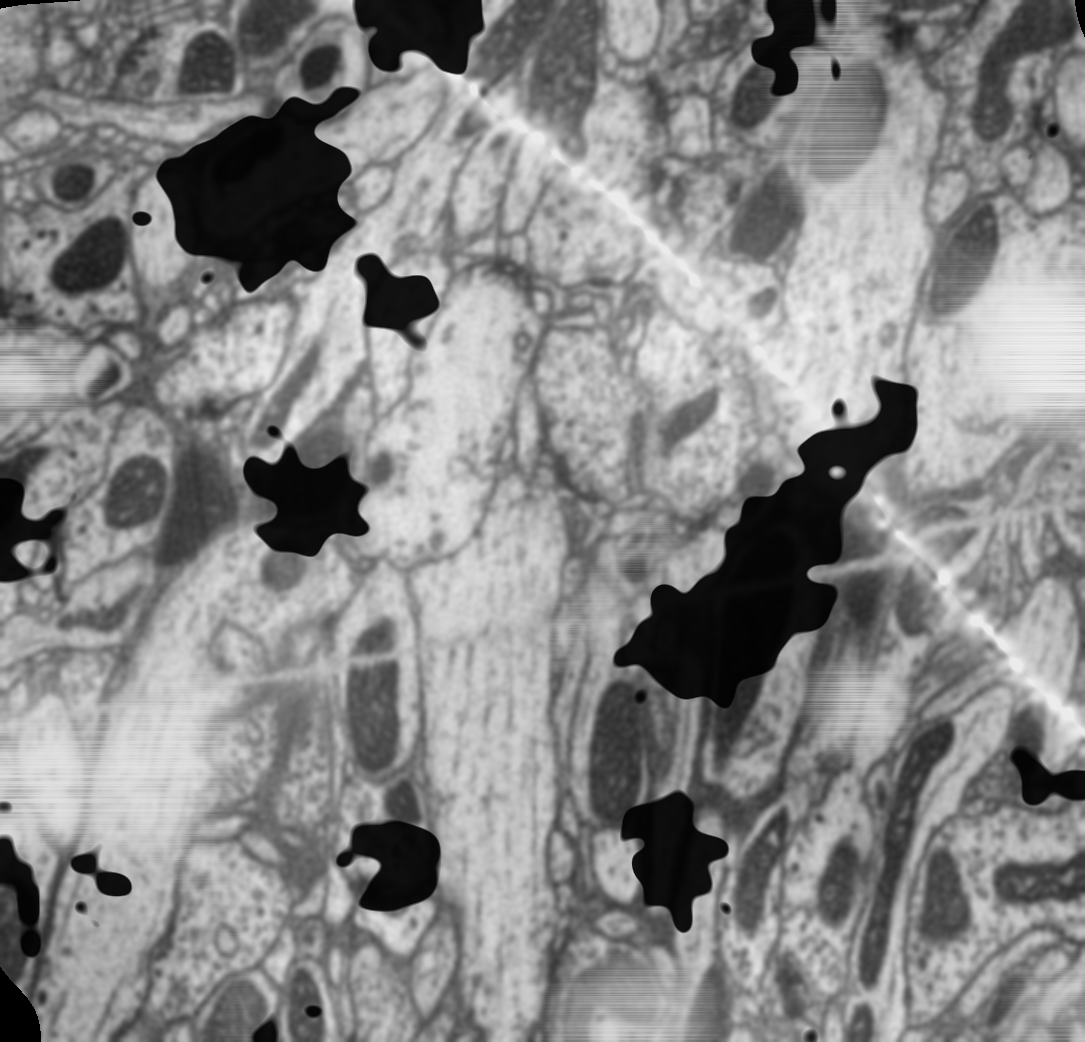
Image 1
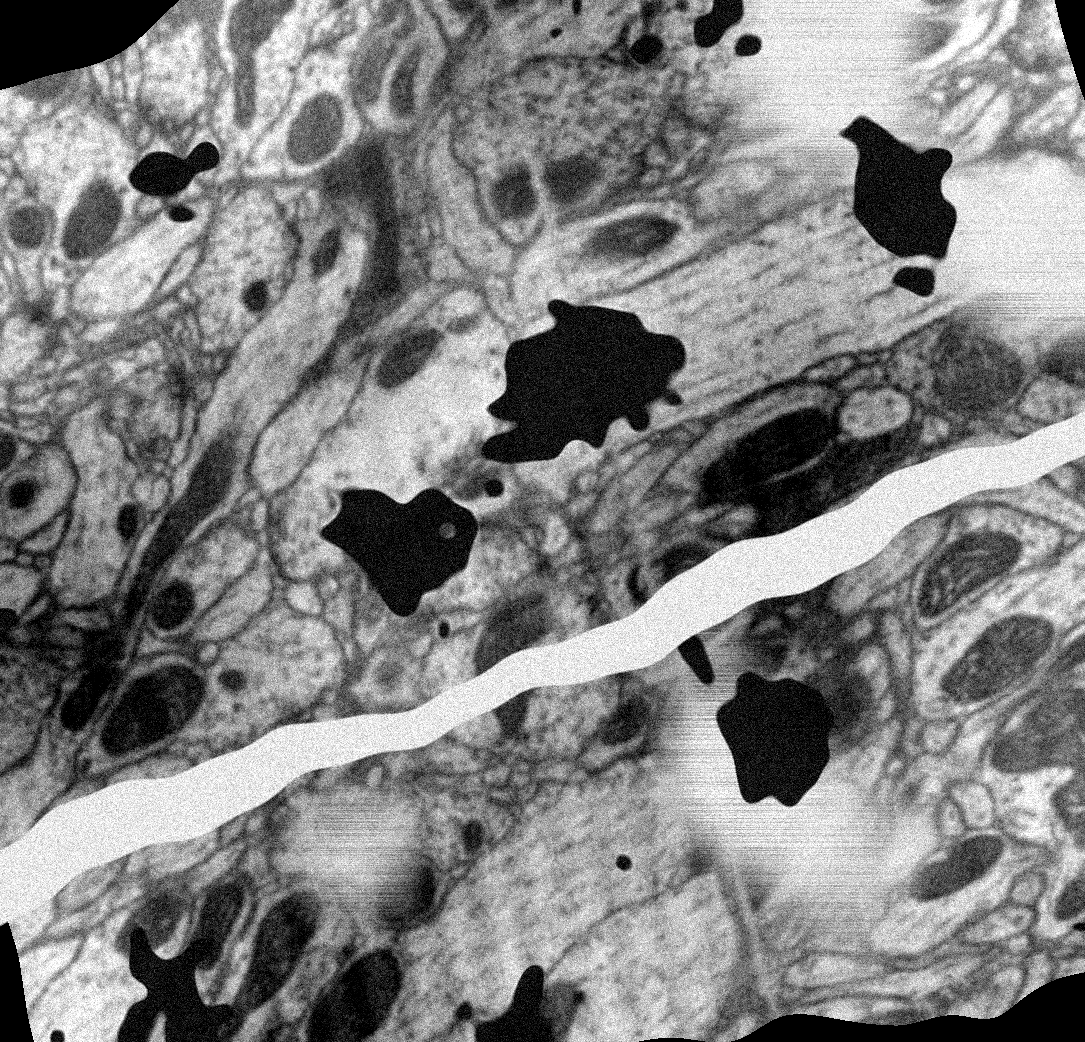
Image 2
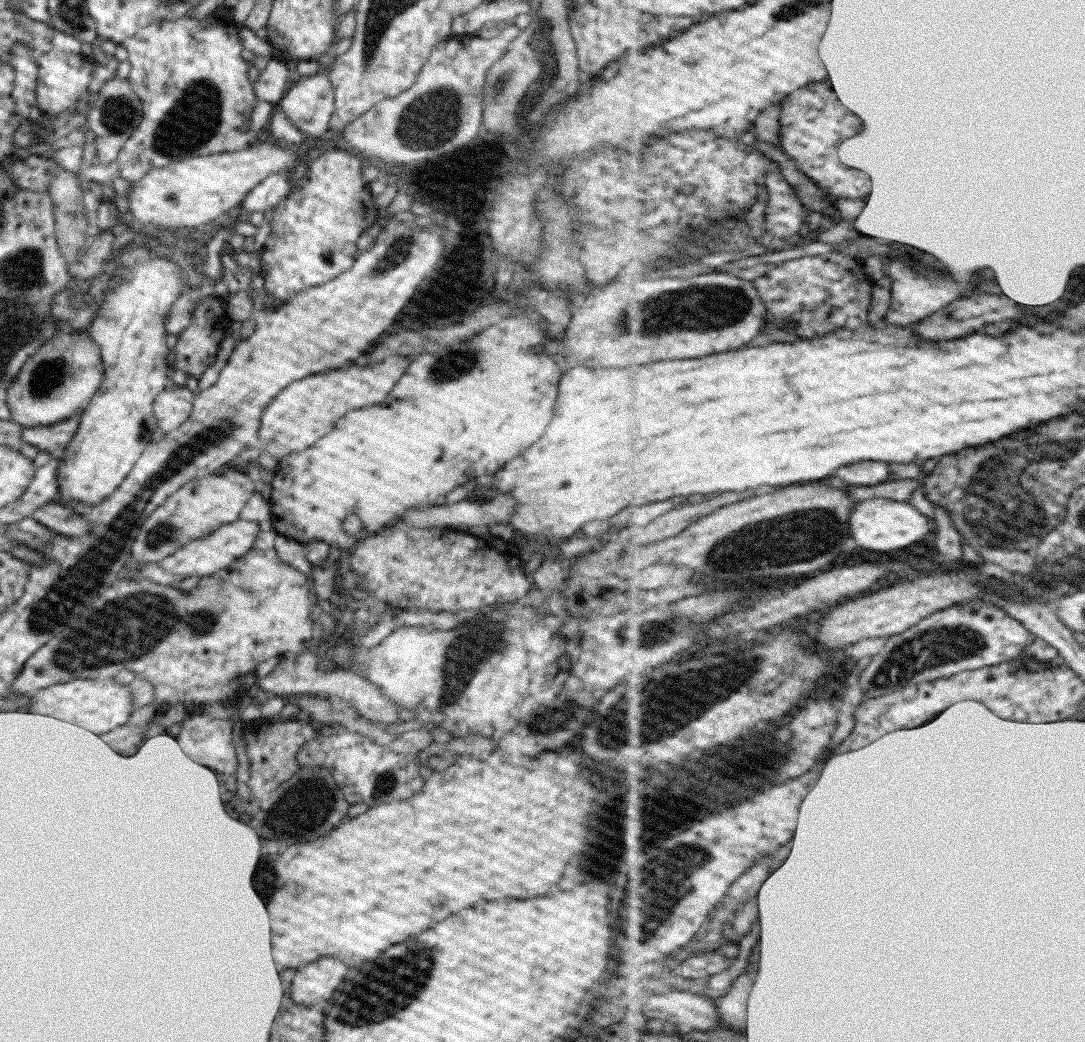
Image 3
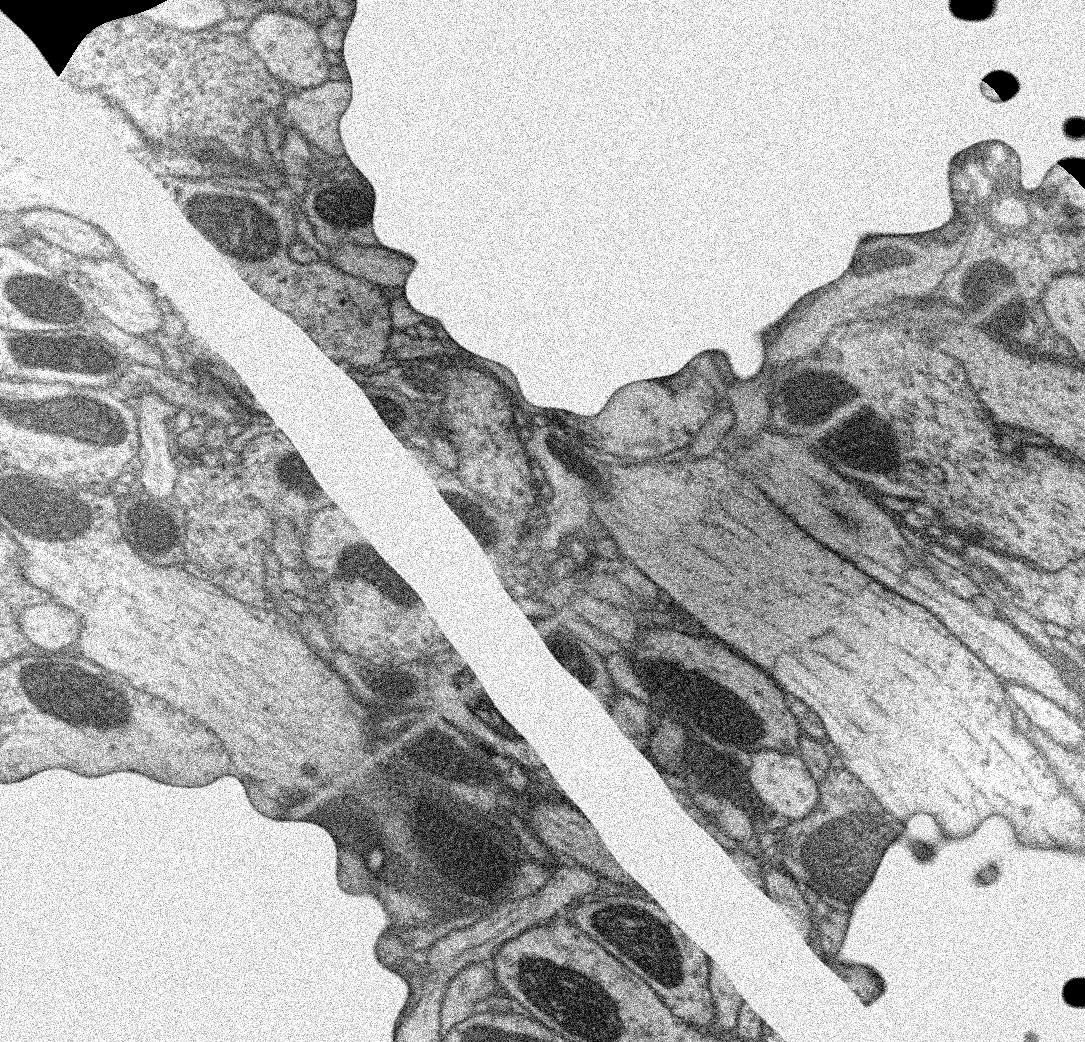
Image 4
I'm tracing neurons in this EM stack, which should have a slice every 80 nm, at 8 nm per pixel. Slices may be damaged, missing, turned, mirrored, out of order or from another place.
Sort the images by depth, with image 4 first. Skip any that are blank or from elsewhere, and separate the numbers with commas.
4, 2, 3, 1

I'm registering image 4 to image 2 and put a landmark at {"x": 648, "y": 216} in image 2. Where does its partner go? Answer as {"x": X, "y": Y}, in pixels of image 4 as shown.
{"x": 865, "y": 515}

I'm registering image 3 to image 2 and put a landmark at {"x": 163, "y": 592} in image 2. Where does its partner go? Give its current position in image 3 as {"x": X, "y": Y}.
{"x": 161, "y": 515}

